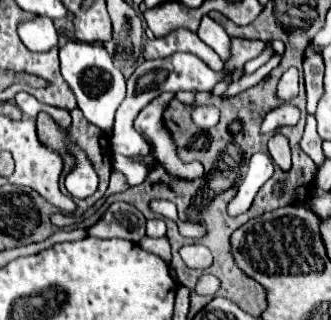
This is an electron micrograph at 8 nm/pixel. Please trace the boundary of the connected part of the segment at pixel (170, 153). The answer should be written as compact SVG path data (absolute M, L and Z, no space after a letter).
M160 94L154 98L136 118L134 126L136 130L146 138L150 144L150 154L162 162L172 174L180 178L200 178L204 174L204 166L198 162L180 162L176 158L176 148L168 136L168 130L162 124L162 114L166 110L166 104L172 100L172 94Z

